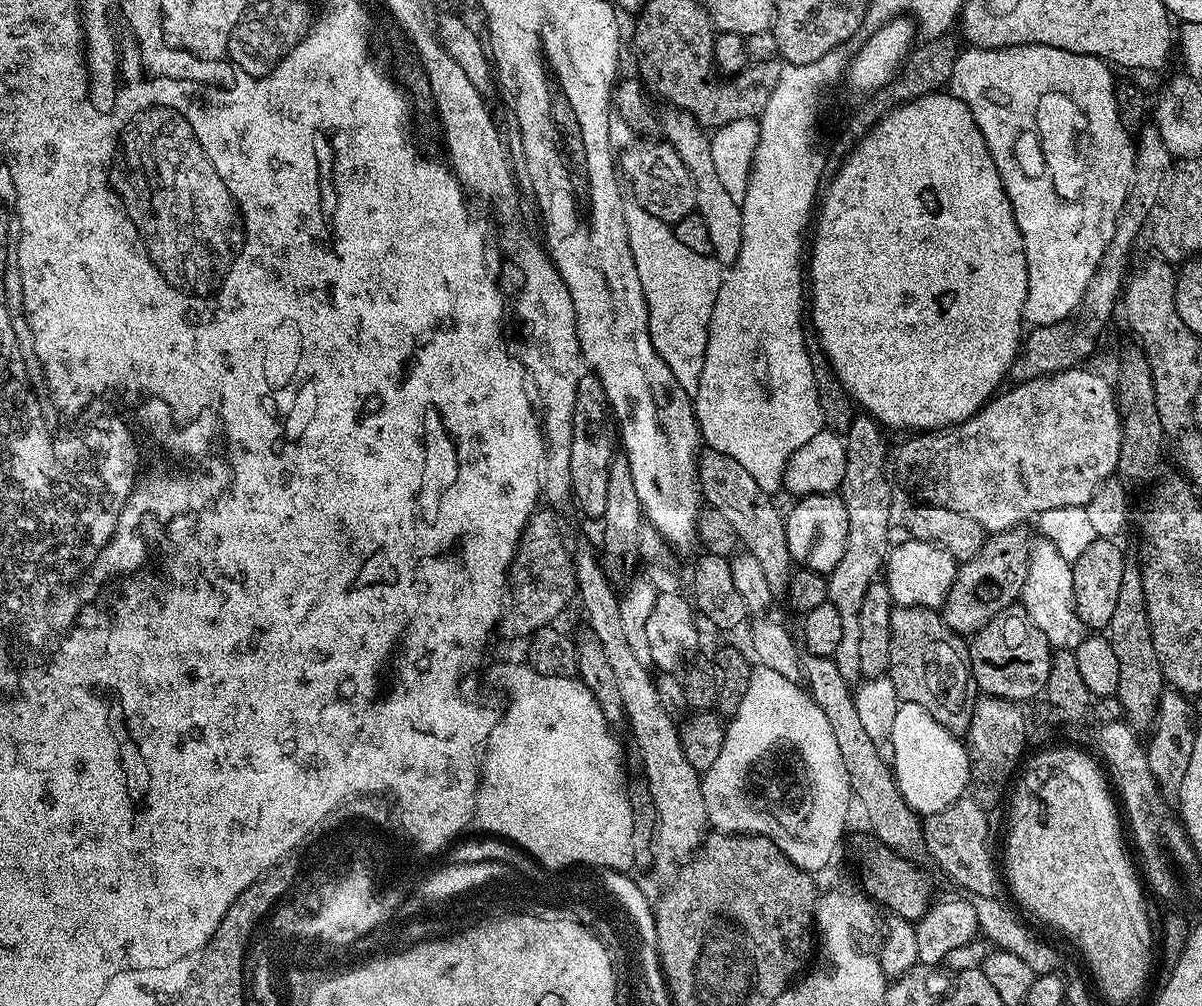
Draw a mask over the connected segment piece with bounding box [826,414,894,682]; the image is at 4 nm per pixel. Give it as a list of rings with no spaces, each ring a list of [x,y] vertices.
[[[858,414],[852,420],[850,430],[843,437],[846,454],[846,472],[838,489],[838,495],[846,506],[846,554],[842,554],[842,562],[827,573],[827,603],[838,610],[842,617],[842,642],[838,642],[835,662],[838,674],[849,682],[861,679],[860,659],[858,658],[858,614],[862,614],[862,598],[866,598],[866,590],[877,583],[885,560],[888,559],[890,539],[888,540],[888,523],[892,520],[892,512],[888,507],[892,504],[893,481],[886,469],[890,464],[890,444],[884,441],[885,429],[872,416]]]

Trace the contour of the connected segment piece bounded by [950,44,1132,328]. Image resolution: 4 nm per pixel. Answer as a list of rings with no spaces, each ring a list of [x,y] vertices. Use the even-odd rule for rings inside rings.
[[[1019,44],[1013,48],[973,48],[968,46],[965,47],[965,49],[965,52],[963,49],[963,51],[957,55],[956,61],[953,64],[950,91],[953,96],[957,96],[957,98],[967,106],[970,110],[970,114],[974,116],[974,122],[978,126],[978,130],[982,132],[982,138],[986,140],[986,146],[994,158],[994,166],[998,170],[1000,181],[1010,200],[1010,206],[1014,210],[1014,218],[1018,222],[1018,230],[1022,234],[1022,246],[1026,254],[1026,274],[1028,275],[1026,302],[1024,303],[1024,319],[1029,325],[1038,328],[1050,326],[1051,324],[1065,323],[1065,321],[1069,319],[1067,316],[1075,310],[1079,303],[1081,304],[1084,291],[1087,288],[1087,283],[1090,278],[1094,276],[1096,267],[1102,262],[1103,254],[1106,252],[1106,248],[1114,235],[1115,223],[1119,216],[1119,214],[1116,213],[1116,208],[1120,208],[1120,200],[1124,200],[1124,188],[1128,188],[1128,172],[1132,172],[1132,151],[1128,149],[1128,140],[1124,140],[1124,132],[1120,132],[1120,124],[1116,124],[1116,108],[1112,108],[1112,88],[1108,88],[1108,72],[1104,72],[1104,68],[1100,68],[1100,64],[1096,64],[1096,60],[1084,60],[1084,56],[1074,56],[1070,50],[1062,50],[1061,48],[1046,46],[1045,44]]]

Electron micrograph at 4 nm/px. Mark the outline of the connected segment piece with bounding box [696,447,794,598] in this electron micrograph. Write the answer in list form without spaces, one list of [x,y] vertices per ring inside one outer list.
[[[705,447],[701,451],[696,462],[696,473],[700,479],[703,503],[711,511],[722,514],[722,518],[726,518],[726,522],[734,526],[737,541],[752,551],[752,556],[756,559],[753,560],[755,567],[760,568],[762,574],[766,574],[766,582],[773,597],[787,597],[794,561],[786,542],[786,516],[783,511],[779,512],[776,509],[776,504],[772,501],[775,499],[764,492],[762,486],[758,486],[754,478],[750,478],[749,472],[743,466],[738,466],[738,462],[734,462],[734,458],[710,447]]]

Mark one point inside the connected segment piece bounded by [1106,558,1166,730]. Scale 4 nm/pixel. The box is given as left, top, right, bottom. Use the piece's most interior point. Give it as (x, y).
(1140, 680)

